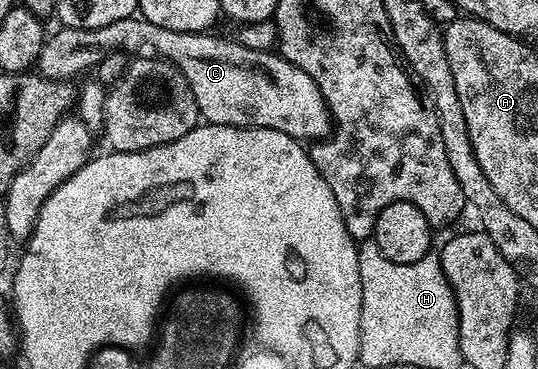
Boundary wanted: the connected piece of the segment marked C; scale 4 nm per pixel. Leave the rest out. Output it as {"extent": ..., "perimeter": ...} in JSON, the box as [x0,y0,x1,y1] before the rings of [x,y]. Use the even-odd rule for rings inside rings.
{"extent":[37,16,333,142],"perimeter":[[[130,16],[129,18],[121,18],[117,22],[109,22],[109,26],[101,26],[100,28],[69,28],[66,26],[59,26],[59,27],[56,27],[56,29],[57,29],[56,32],[53,33],[52,36],[50,33],[50,35],[48,35],[46,37],[46,39],[44,39],[43,49],[41,50],[41,54],[39,55],[39,58],[37,61],[38,75],[43,76],[47,80],[65,80],[68,82],[74,81],[76,79],[74,76],[80,75],[79,77],[82,77],[84,74],[87,74],[87,73],[82,74],[82,72],[87,72],[90,70],[90,68],[91,68],[91,71],[98,69],[99,63],[102,60],[104,60],[105,57],[108,56],[111,52],[123,52],[124,54],[127,55],[128,58],[138,58],[141,56],[154,56],[158,59],[169,61],[169,63],[172,64],[174,68],[176,68],[177,70],[181,70],[181,74],[185,78],[185,82],[189,82],[189,90],[193,90],[193,98],[195,99],[195,101],[197,102],[197,106],[199,107],[200,117],[202,117],[202,119],[204,121],[206,121],[206,123],[220,124],[221,126],[237,126],[238,128],[264,128],[265,130],[281,130],[281,134],[289,134],[289,138],[293,138],[294,140],[297,140],[300,142],[318,142],[318,141],[327,139],[327,137],[330,136],[330,134],[331,134],[331,129],[333,127],[333,121],[331,119],[331,111],[327,109],[327,103],[325,102],[323,95],[321,94],[317,84],[315,82],[313,82],[313,80],[311,78],[309,78],[309,74],[305,74],[305,70],[301,70],[300,68],[294,68],[294,66],[292,66],[292,64],[290,64],[290,62],[288,62],[288,60],[284,60],[282,56],[276,54],[274,51],[262,52],[261,50],[249,50],[249,46],[241,46],[239,44],[238,39],[231,38],[231,40],[226,40],[226,38],[223,36],[211,36],[212,33],[210,31],[182,32],[181,30],[165,30],[165,26],[157,26],[153,22],[149,22],[148,20],[145,20],[142,18],[136,18],[135,16]]]}

